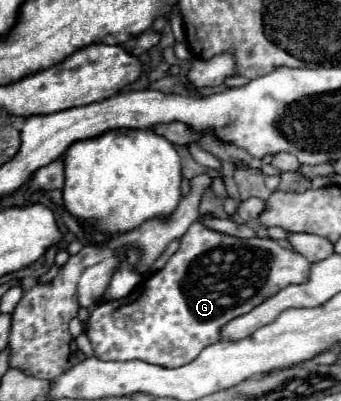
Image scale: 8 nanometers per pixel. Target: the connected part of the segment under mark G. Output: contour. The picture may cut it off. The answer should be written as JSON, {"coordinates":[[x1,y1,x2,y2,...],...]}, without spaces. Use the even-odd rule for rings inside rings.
{"coordinates":[[193,222,193,224,189,226,189,230,185,232,185,236,181,238,179,250,167,260,167,264,165,264,159,272,151,274,145,282,141,282,127,298,109,300,109,302,101,302,101,304,95,306,95,310,91,312,89,322,87,322,87,336,89,336,91,344,93,344,95,358,99,358,99,360,143,360,143,362,159,364,159,366,167,366,167,368,171,368,171,366,181,366,181,364,189,364,189,360,195,360,197,354,199,354,205,346,215,344,215,342,221,340,219,330,221,330,223,324,227,324,227,322,229,322,231,318,235,318,235,316,247,314,249,310,253,310,255,306,259,306,263,300,267,300,269,296,277,294,277,292,283,290,285,286,307,282,307,280,309,280,309,268,311,268,311,262,309,262,305,256,301,256,301,254,295,252,295,250,289,250,289,248,281,246,281,244,279,244,277,240,273,240,273,238,259,238,259,236,255,236,255,238,235,238,235,236,229,236,229,234,213,232,213,230,205,228,201,222],[245,286,251,286,251,288,253,288,253,294,251,294,249,298,243,298,243,294,241,294,241,290,245,290]]}

